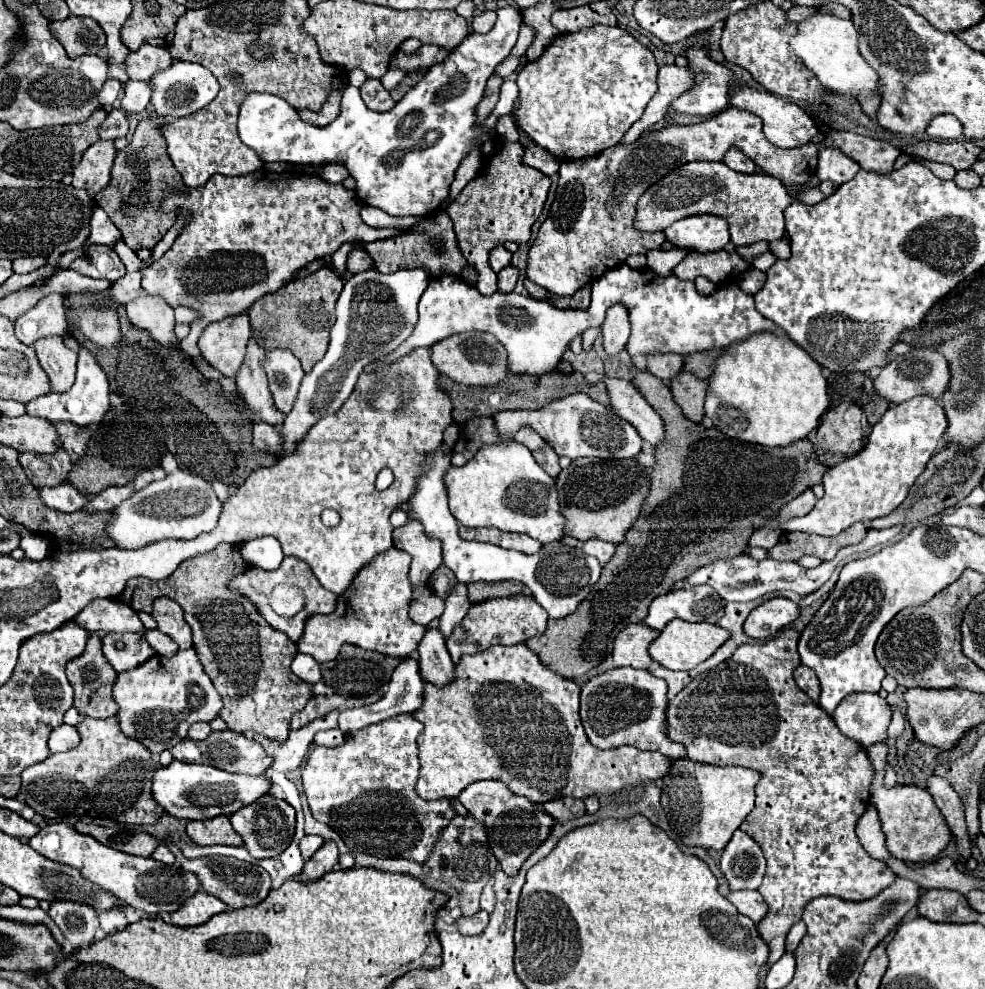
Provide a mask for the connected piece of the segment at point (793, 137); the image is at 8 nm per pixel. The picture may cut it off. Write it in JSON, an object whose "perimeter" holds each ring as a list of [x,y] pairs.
{"perimeter":[[[733,86],[733,94],[731,94],[731,106],[753,112],[755,116],[759,116],[763,120],[763,128],[765,128],[765,136],[771,144],[781,146],[781,148],[797,148],[807,144],[819,130],[815,120],[795,102],[779,98],[771,92],[759,92],[755,88],[749,86]]]}

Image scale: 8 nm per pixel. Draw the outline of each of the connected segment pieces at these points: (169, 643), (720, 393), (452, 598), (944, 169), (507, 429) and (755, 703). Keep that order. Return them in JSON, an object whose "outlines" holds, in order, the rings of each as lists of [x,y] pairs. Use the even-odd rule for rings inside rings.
{"outlines":[[[[145,630],[145,640],[149,642],[149,646],[151,648],[155,648],[157,650],[157,654],[165,654],[165,656],[175,656],[177,654],[177,650],[179,650],[179,646],[173,642],[173,640],[169,640],[169,636],[165,636],[165,634],[161,634],[159,630]]],[[[759,332],[741,344],[725,348],[725,352],[715,360],[705,398],[705,414],[713,420],[717,430],[725,432],[729,438],[769,448],[783,448],[805,438],[813,428],[817,428],[821,414],[829,406],[831,400],[827,394],[827,380],[821,374],[821,366],[793,340],[781,338],[773,332]]],[[[455,584],[453,592],[445,600],[445,612],[439,620],[439,630],[445,636],[445,640],[453,634],[453,628],[465,618],[469,610],[469,600],[467,600],[467,588],[465,584]]],[[[916,159],[915,161],[927,166],[927,168],[931,168],[943,180],[953,180],[953,176],[957,174],[957,170],[953,166],[949,166],[949,164],[939,164],[939,162],[929,162],[929,160],[924,159]]],[[[573,394],[561,400],[551,402],[541,410],[509,410],[499,412],[495,418],[495,430],[503,438],[511,438],[519,428],[529,426],[537,430],[537,434],[559,454],[571,460],[583,456],[597,456],[597,458],[633,458],[641,452],[643,440],[637,436],[637,430],[631,428],[629,422],[621,420],[603,404],[591,400],[585,394]]],[[[785,628],[769,642],[743,644],[725,662],[695,676],[667,702],[667,736],[687,748],[689,760],[715,766],[737,764],[761,774],[755,790],[755,808],[739,828],[761,846],[767,860],[767,872],[759,892],[769,904],[769,914],[757,928],[771,950],[769,966],[785,954],[787,932],[801,920],[809,900],[817,896],[839,896],[843,900],[863,902],[889,888],[897,878],[885,862],[867,856],[855,834],[855,824],[869,806],[869,786],[875,776],[873,764],[867,750],[855,740],[841,736],[833,718],[813,704],[795,684],[793,672],[801,664],[797,642],[799,632],[795,628]]]]}

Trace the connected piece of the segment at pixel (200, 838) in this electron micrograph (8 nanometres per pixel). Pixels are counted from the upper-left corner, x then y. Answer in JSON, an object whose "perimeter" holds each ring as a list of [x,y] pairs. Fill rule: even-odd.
{"perimeter":[[[217,816],[213,820],[203,820],[203,822],[189,822],[187,834],[199,846],[213,846],[213,844],[243,846],[241,836],[231,828],[227,816]]]}

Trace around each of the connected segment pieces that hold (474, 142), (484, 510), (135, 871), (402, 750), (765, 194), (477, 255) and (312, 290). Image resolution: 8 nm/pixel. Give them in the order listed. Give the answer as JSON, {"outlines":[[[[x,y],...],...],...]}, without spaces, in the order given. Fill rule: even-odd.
{"outlines":[[[[505,6],[497,10],[497,22],[487,34],[471,32],[441,64],[431,66],[429,72],[411,88],[391,110],[387,112],[373,112],[365,106],[359,96],[359,88],[347,86],[341,100],[341,114],[331,124],[317,128],[299,118],[295,108],[277,98],[273,94],[251,94],[245,98],[239,110],[239,136],[241,140],[257,152],[263,162],[285,162],[285,164],[329,164],[341,162],[347,166],[349,174],[357,182],[357,196],[363,204],[381,208],[389,216],[427,216],[441,206],[441,202],[449,194],[449,184],[455,180],[455,170],[459,168],[461,160],[477,146],[481,149],[486,141],[497,140],[495,124],[503,115],[510,114],[513,102],[519,95],[519,88],[515,81],[504,81],[500,88],[499,100],[490,116],[477,125],[477,104],[483,98],[485,82],[495,72],[497,64],[503,62],[511,48],[515,46],[517,32],[523,18],[513,6]]],[[[517,442],[483,446],[465,466],[451,466],[445,474],[445,488],[451,514],[467,528],[493,526],[501,532],[527,534],[541,544],[565,536],[565,516],[557,498],[555,480]]],[[[61,822],[47,824],[37,836],[33,836],[29,840],[29,846],[33,846],[41,856],[45,856],[49,860],[77,868],[87,880],[99,884],[105,890],[115,892],[117,898],[123,900],[125,904],[145,910],[145,912],[151,912],[151,914],[163,914],[163,912],[171,914],[177,908],[181,908],[181,904],[189,896],[195,896],[201,890],[197,876],[193,876],[191,872],[185,872],[183,868],[165,866],[163,862],[157,862],[153,858],[129,856],[125,852],[107,848],[101,842],[97,842],[95,838],[79,834],[79,832],[75,832],[75,828],[61,824]]],[[[397,714],[381,724],[361,728],[359,732],[345,734],[345,744],[337,748],[317,746],[303,768],[303,790],[309,800],[309,808],[317,822],[331,826],[351,852],[363,852],[377,858],[405,858],[423,864],[437,844],[437,836],[457,814],[451,798],[441,800],[423,800],[415,792],[419,776],[419,750],[417,736],[421,734],[423,724],[411,714]]],[[[689,162],[669,172],[653,184],[637,204],[637,228],[645,232],[661,232],[673,222],[693,214],[717,214],[729,220],[731,242],[747,246],[759,240],[773,242],[785,236],[783,212],[791,198],[781,180],[767,174],[741,174],[723,162]]],[[[505,142],[499,154],[479,170],[479,174],[461,190],[457,200],[447,208],[457,234],[457,246],[465,260],[479,272],[477,290],[481,294],[497,292],[495,274],[489,266],[489,252],[505,242],[525,244],[531,238],[531,226],[541,216],[547,200],[551,180],[539,170],[523,164],[523,146],[519,142]]],[[[319,268],[303,280],[289,282],[281,292],[263,296],[249,308],[251,330],[263,332],[261,344],[265,348],[285,348],[293,352],[305,372],[313,370],[329,346],[329,330],[335,324],[335,302],[343,290],[343,280],[331,268]]]]}

